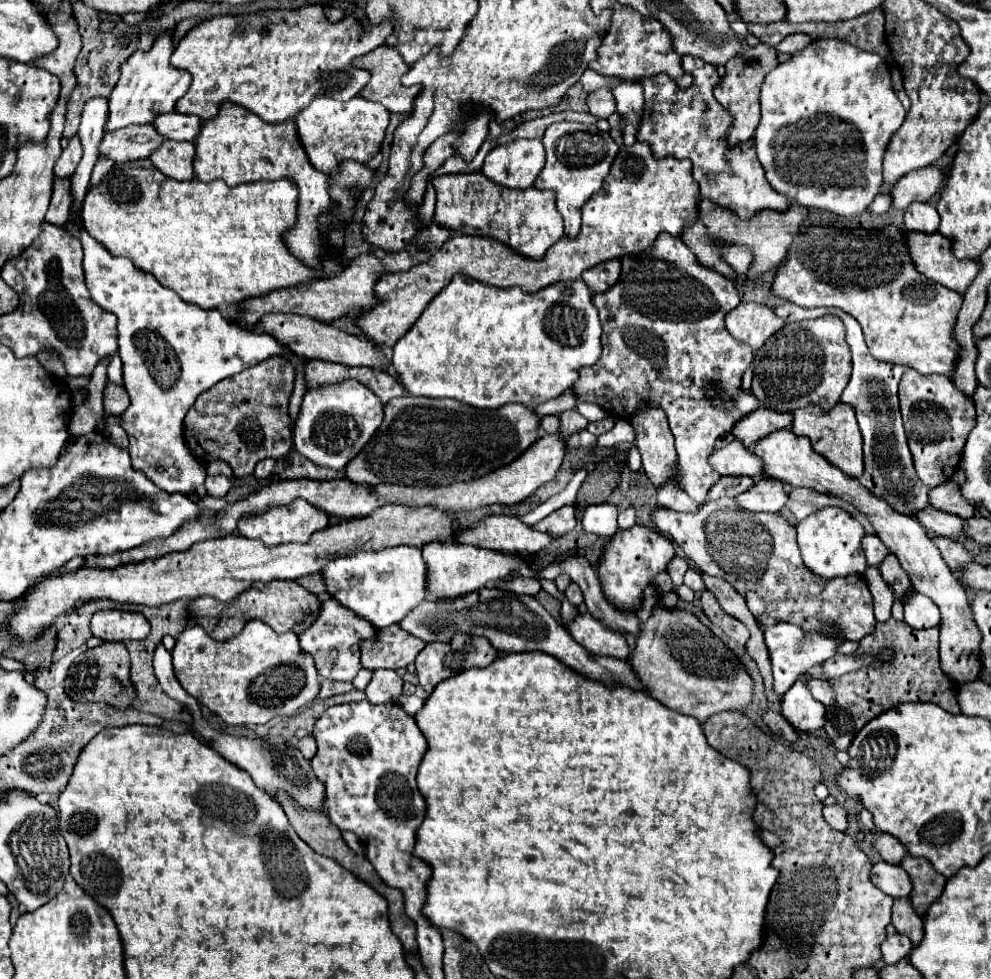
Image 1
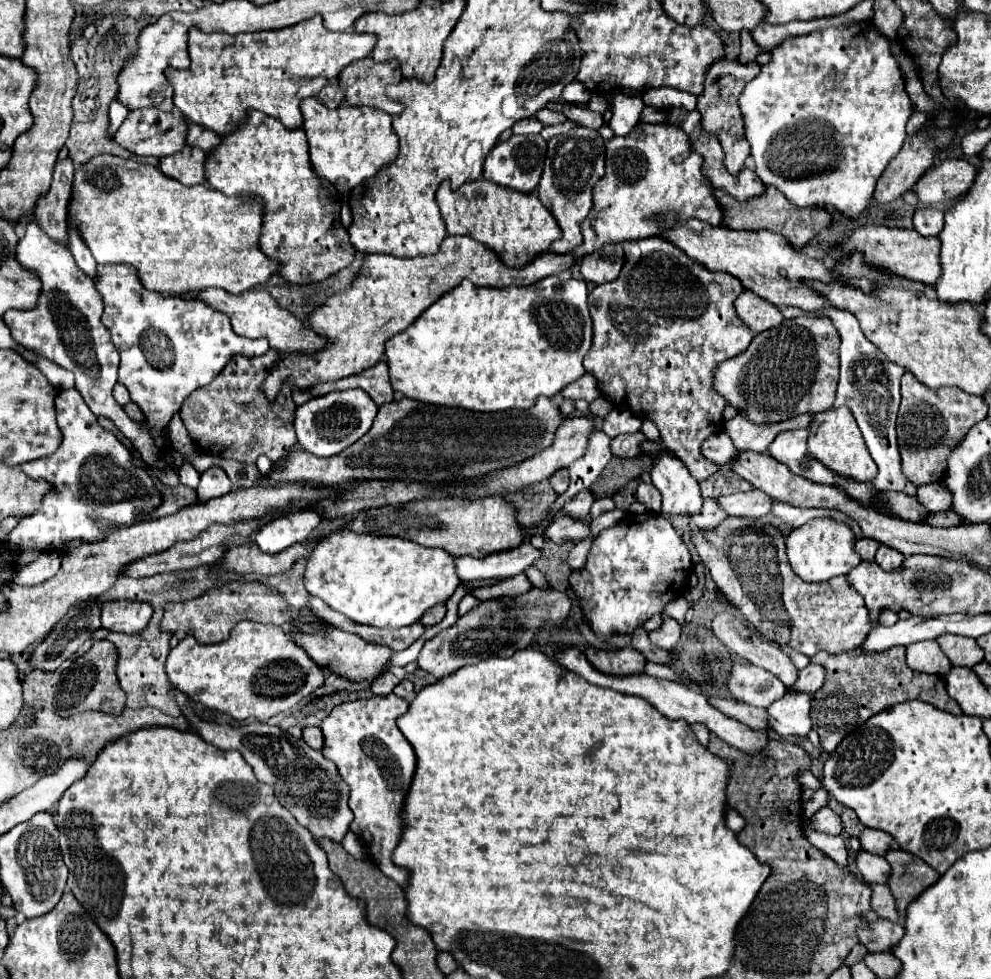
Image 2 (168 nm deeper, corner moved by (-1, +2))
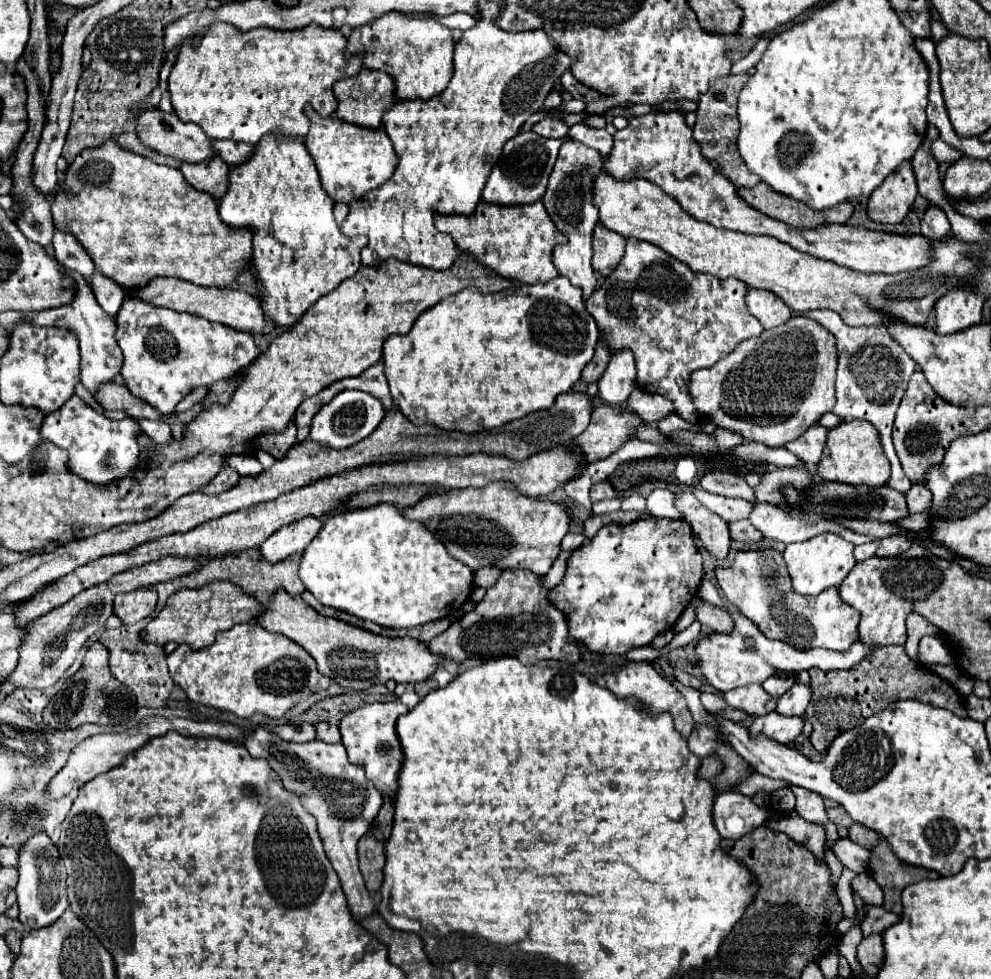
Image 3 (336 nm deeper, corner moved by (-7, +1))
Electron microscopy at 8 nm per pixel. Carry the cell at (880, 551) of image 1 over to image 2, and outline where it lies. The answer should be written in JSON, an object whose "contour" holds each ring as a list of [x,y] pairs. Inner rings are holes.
{"contour":[[[862,537],[862,539],[858,539],[858,541],[856,541],[856,551],[858,551],[858,555],[860,555],[862,559],[868,559],[868,561],[872,561],[872,559],[874,559],[874,555],[876,555],[878,547],[880,547],[880,543],[876,543],[876,539]]]}

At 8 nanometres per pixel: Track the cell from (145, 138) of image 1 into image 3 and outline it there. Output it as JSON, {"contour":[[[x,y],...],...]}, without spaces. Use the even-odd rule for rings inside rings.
{"contour":[[[160,110],[144,112],[138,118],[136,130],[138,130],[140,140],[146,146],[158,150],[160,154],[174,156],[174,158],[178,158],[182,162],[206,162],[206,160],[210,160],[210,156],[216,156],[216,150],[212,148],[212,140],[202,132],[202,128],[198,128],[196,124],[178,120],[178,116],[174,112],[170,112],[170,114],[160,112]]]}

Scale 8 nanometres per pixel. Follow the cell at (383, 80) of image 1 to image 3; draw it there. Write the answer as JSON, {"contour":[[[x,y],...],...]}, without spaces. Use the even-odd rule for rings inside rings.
{"contour":[[[362,68],[358,76],[344,78],[334,84],[334,96],[338,98],[336,118],[346,120],[350,124],[362,124],[364,128],[380,128],[382,126],[382,114],[386,108],[394,104],[394,82],[386,72],[370,72],[368,68]]]}

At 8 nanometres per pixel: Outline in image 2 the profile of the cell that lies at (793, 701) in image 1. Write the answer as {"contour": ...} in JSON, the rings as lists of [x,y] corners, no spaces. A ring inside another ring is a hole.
{"contour":[[[786,691],[784,697],[780,697],[776,703],[768,707],[772,731],[780,735],[806,737],[812,729],[810,707],[812,707],[812,697],[808,693]]]}

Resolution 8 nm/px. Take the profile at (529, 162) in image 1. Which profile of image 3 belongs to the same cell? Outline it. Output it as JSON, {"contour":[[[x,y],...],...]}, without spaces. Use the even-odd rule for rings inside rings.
{"contour":[[[518,132],[514,138],[506,142],[502,148],[502,156],[498,164],[494,164],[490,178],[482,190],[482,200],[488,204],[502,204],[502,206],[522,206],[538,202],[544,196],[548,176],[558,156],[562,140],[548,140],[536,132]]]}

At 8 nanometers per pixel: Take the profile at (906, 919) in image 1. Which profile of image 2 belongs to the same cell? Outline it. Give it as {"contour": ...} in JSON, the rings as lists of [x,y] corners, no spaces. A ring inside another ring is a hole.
{"contour":[[[872,885],[872,909],[888,921],[898,923],[898,911],[896,911],[896,901],[892,899],[892,893],[888,891],[886,885]]]}

